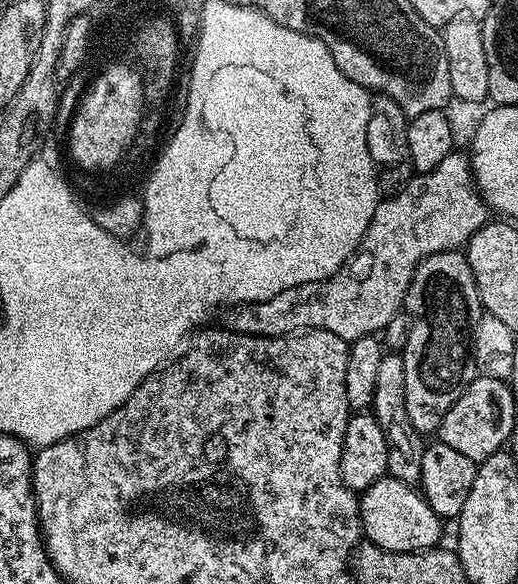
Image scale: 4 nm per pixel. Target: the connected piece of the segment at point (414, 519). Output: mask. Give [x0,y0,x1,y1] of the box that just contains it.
[360,477,443,552]

